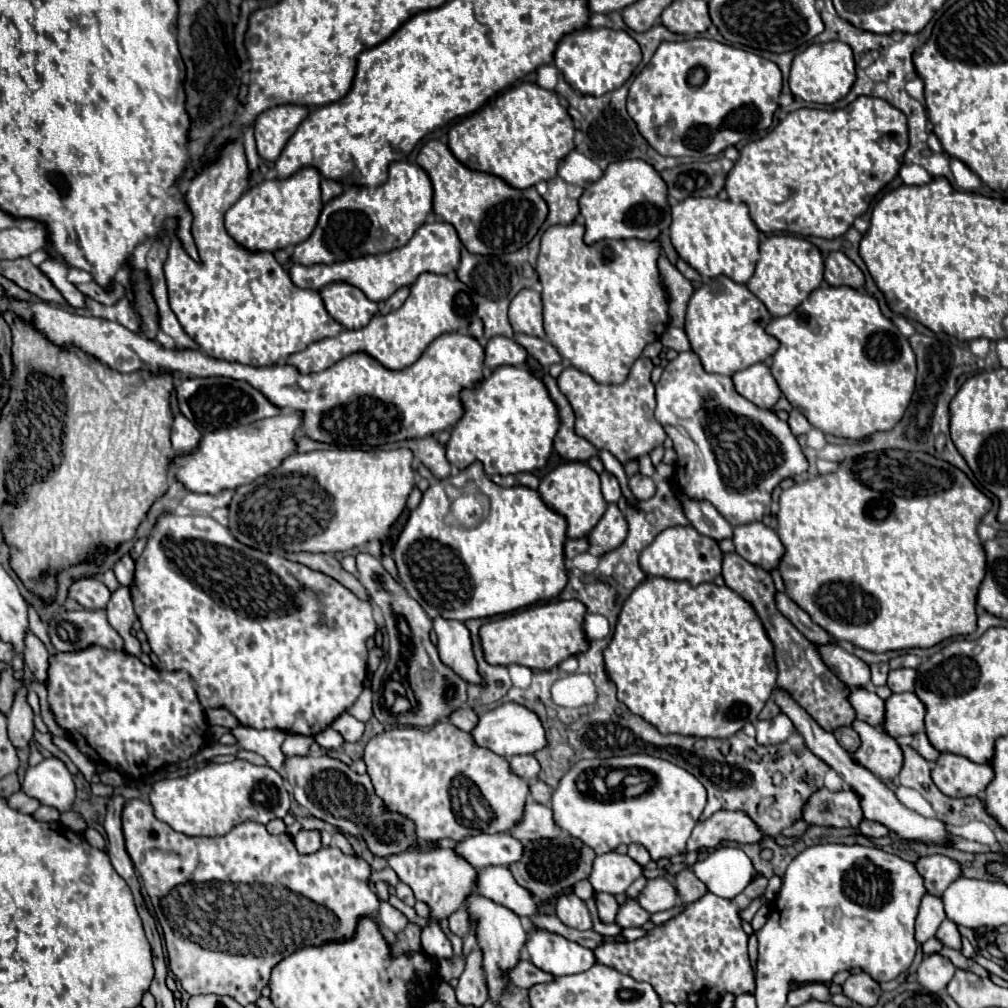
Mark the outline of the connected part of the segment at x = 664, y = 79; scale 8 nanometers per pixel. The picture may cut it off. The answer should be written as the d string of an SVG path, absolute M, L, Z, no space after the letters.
M691 38L691 40L681 40L681 42L661 42L659 48L655 50L651 62L635 76L633 84L629 86L629 96L627 96L627 112L629 116L635 120L637 130L641 132L641 136L649 142L651 148L655 148L661 156L691 156L691 158L703 158L703 156L717 156L721 154L727 146L739 146L745 144L749 140L753 140L755 136L763 134L773 120L773 112L779 108L779 94L781 94L781 70L777 68L775 62L761 58L753 52L745 52L739 50L735 46L729 44L721 44L715 40L707 40L707 38Z

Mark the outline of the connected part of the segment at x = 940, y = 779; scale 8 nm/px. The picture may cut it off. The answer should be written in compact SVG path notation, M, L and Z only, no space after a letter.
M943 752L933 762L931 778L945 796L981 796L989 780L993 780L993 768L989 764L975 764L969 758Z

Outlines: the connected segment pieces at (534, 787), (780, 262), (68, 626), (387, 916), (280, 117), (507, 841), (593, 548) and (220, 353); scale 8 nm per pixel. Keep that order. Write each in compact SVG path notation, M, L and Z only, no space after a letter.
M535 782L535 784L529 784L529 790L531 790L531 796L533 796L533 800L537 800L539 804L545 804L545 802L549 802L551 800L551 790L549 790L549 786L545 784L545 782Z
M769 236L759 246L759 260L755 274L747 282L747 288L767 306L773 318L787 316L823 282L823 256L817 246L799 236Z
M105 610L59 614L49 622L49 636L57 652L75 652L91 646L123 650L123 638L107 622Z
M381 902L379 922L381 922L383 930L391 930L393 934L399 934L399 932L407 926L407 918L405 918L405 914L399 912L397 908L389 906L387 902Z
M283 104L265 110L255 120L255 142L257 152L265 160L277 160L281 154L281 148L285 148L285 140L293 136L297 130L297 124L307 116L305 106L295 104Z
M477 834L457 842L455 852L475 868L509 866L521 858L521 842L509 834Z
M609 504L603 518L597 522L597 526L587 534L589 540L589 554L603 556L617 548L625 540L625 518L619 512L615 504Z
M239 142L225 144L225 148L221 150L221 160L217 160L217 164L209 164L209 168L201 168L201 172L193 176L185 192L185 204L193 214L191 234L199 250L199 262L195 262L183 250L181 240L173 234L163 270L169 282L167 288L171 310L175 312L185 334L191 336L207 356L247 366L273 366L285 362L291 354L305 350L311 342L337 336L343 328L327 314L319 292L297 288L291 282L287 270L273 258L271 252L249 252L227 234L223 226L223 216L247 190L247 182L249 168L243 146Z

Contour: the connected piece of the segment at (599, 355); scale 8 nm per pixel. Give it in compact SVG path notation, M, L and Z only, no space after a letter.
M581 224L553 226L541 238L537 274L543 286L543 324L549 342L563 360L577 370L589 374L599 384L621 384L629 376L629 368L641 356L649 342L661 338L669 324L667 300L663 294L661 274L657 270L659 244L645 240L601 240L593 246L583 242L585 228Z

